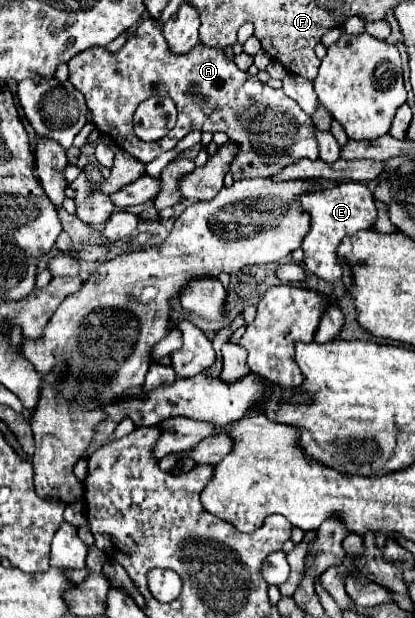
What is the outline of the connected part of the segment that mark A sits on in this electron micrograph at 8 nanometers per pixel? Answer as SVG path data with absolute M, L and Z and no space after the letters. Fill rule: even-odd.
M144 20L118 52L90 48L74 56L68 68L70 82L84 94L96 128L144 164L172 150L192 130L224 132L238 146L230 164L234 180L268 178L302 158L318 158L316 128L292 98L282 90L272 90L268 84L262 84L258 76L240 70L220 48L198 42L190 52L174 54L162 36L162 28L154 20ZM152 96L168 96L178 106L176 130L162 138L162 142L142 142L132 130L132 114L140 102Z

